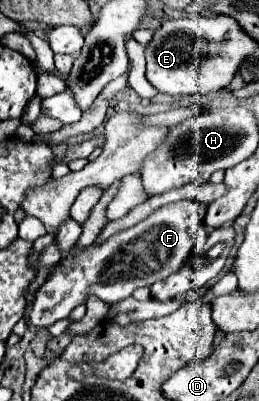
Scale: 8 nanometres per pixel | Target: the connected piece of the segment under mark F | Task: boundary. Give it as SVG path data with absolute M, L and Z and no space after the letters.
M194 200L172 202L160 206L146 220L110 236L102 244L90 244L84 248L74 246L36 290L28 322L36 328L48 328L56 320L68 318L70 312L76 306L86 304L90 296L96 296L106 304L116 304L130 298L136 288L152 286L156 280L164 280L168 274L178 272L194 250L192 226L202 226L202 232L206 232L202 212L204 206Z

